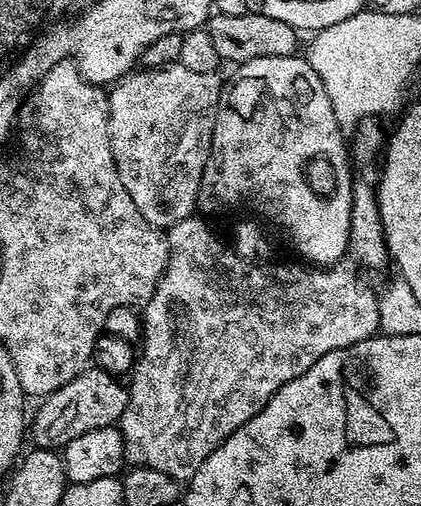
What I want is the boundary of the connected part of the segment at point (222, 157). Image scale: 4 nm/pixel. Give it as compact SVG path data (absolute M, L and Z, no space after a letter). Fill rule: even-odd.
M301 55L251 59L240 62L234 69L237 70L230 81L228 78L217 108L197 209L210 215L224 205L242 205L270 221L275 228L282 229L297 248L301 256L298 258L318 267L338 264L349 248L355 173L347 145L345 149L346 134L335 119L323 79L319 79L311 63Z

